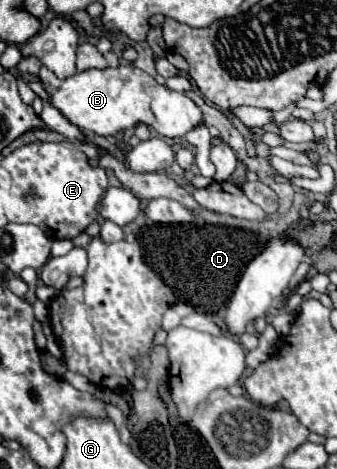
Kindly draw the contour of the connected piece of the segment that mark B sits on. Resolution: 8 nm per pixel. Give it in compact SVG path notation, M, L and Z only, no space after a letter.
M121 65L115 69L89 69L75 73L69 79L57 79L53 71L41 67L38 78L49 93L53 107L57 107L73 125L103 137L135 127L137 123L145 123L159 135L175 139L183 137L203 121L201 109L187 95L159 85L151 75L133 65Z

